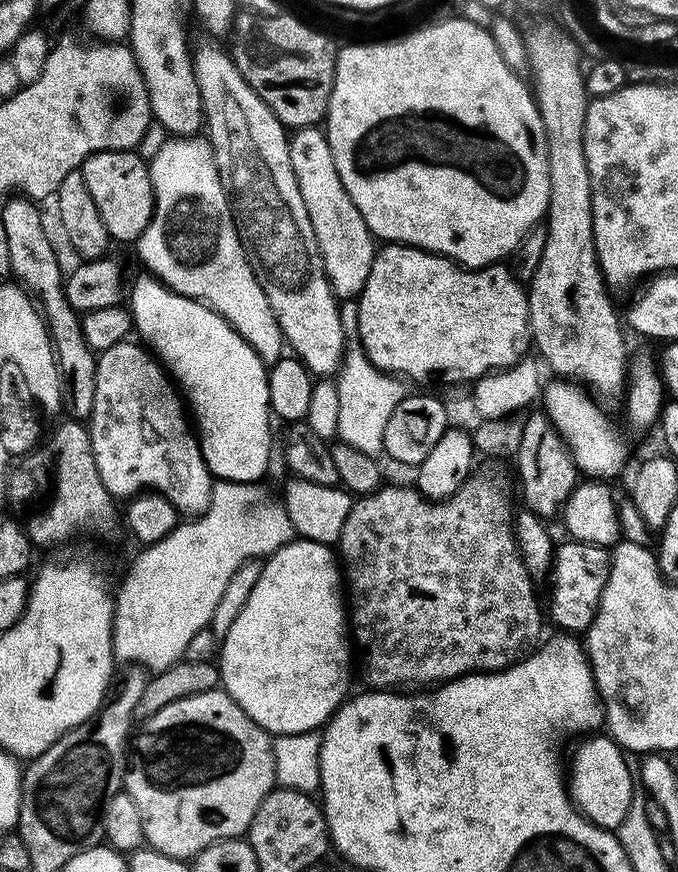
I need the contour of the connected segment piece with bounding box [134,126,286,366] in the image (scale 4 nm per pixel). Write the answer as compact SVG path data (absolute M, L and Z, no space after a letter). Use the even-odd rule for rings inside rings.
M199 126L198 129L166 129L155 155L151 155L150 159L148 159L148 173L150 174L150 182L152 183L152 210L149 212L146 222L142 226L142 230L136 233L134 237L138 260L141 265L144 263L145 268L148 270L149 276L147 277L153 283L163 286L171 292L177 292L191 300L198 300L208 308L211 308L213 312L218 313L218 315L260 355L260 359L264 361L265 365L271 366L275 364L286 352L284 335L278 326L278 322L274 318L274 314L270 310L270 302L266 298L264 287L258 282L258 277L254 274L254 268L250 266L250 258L246 258L246 246L242 246L242 238L238 238L238 226L235 225L234 215L231 214L230 210L230 202L227 201L222 182L219 180L218 167L215 166L214 160L214 148L211 145L208 129L204 126Z

